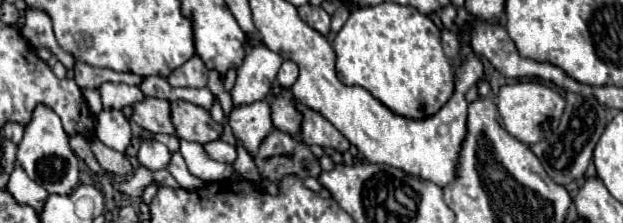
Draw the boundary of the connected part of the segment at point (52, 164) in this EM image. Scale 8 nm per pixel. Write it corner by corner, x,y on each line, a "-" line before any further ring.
43,103
35,105
31,121
25,125
25,135
17,149
17,161
25,173
49,193
69,195
79,183
79,159
69,147
69,135
65,133
59,115

